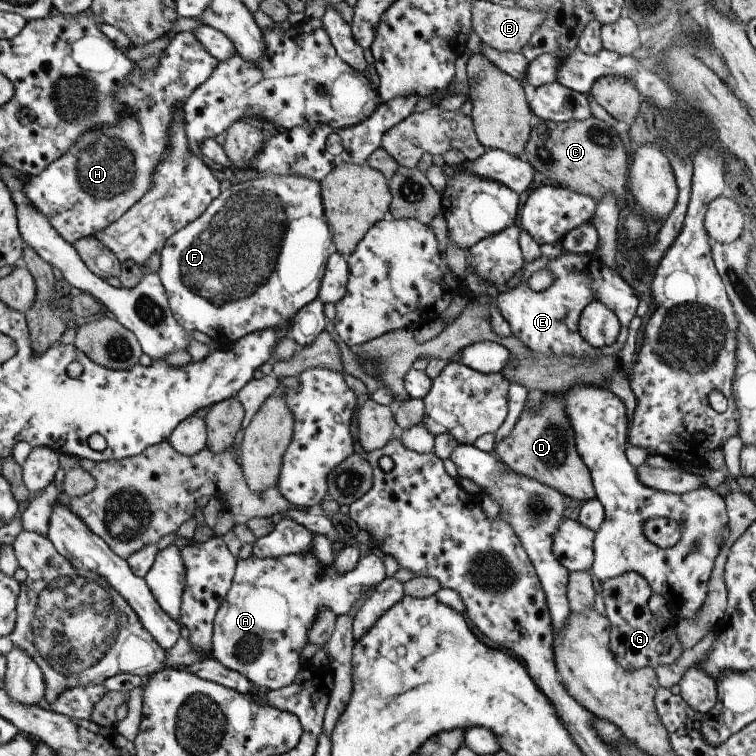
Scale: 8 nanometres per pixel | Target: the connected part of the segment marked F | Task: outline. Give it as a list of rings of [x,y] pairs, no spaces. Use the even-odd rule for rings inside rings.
[[[266,175],[263,178],[256,178],[256,180],[231,185],[230,188],[221,192],[196,220],[177,230],[165,242],[163,249],[159,252],[161,267],[157,272],[162,286],[165,288],[174,320],[189,333],[192,330],[200,330],[200,332],[208,334],[221,347],[230,347],[239,338],[245,337],[247,334],[266,328],[277,329],[290,324],[292,317],[295,316],[298,310],[314,301],[319,295],[326,263],[329,256],[336,252],[335,244],[333,243],[333,232],[329,227],[323,209],[320,191],[321,184],[319,182],[300,175]]]

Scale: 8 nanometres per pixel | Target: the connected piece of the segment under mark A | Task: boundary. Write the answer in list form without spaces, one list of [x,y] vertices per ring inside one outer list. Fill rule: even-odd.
[[[314,551],[292,553],[278,557],[258,558],[251,555],[237,560],[233,583],[221,602],[213,620],[212,658],[222,666],[243,674],[250,682],[271,691],[292,684],[299,673],[300,652],[309,643],[309,630],[324,609],[343,615],[369,589],[376,588],[387,577],[385,564],[376,554],[361,558],[348,572],[339,573],[333,564],[325,567]]]

